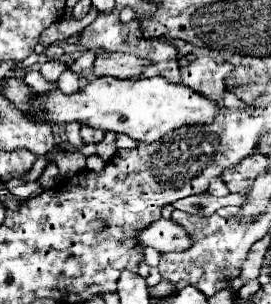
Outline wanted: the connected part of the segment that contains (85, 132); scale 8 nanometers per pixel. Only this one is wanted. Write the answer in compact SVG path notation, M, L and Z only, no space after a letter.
M82 126L82 128L80 128L80 138L82 138L84 144L98 144L98 142L102 142L104 134L106 134L106 132L94 130L94 128L90 128L90 126Z

